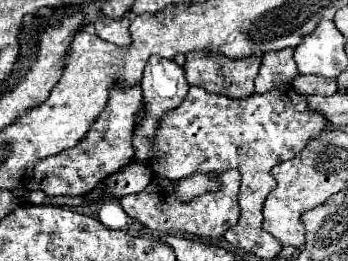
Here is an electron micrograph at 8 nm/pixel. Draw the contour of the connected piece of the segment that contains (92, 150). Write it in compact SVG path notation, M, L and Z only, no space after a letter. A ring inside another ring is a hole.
M119 82L109 92L109 102L101 116L93 122L85 138L55 156L49 156L41 162L37 162L33 170L33 178L27 184L27 190L43 190L47 196L83 196L89 194L99 182L103 182L107 176L121 170L125 164L133 158L133 128L135 128L135 114L143 106L143 94L139 84L125 84Z

